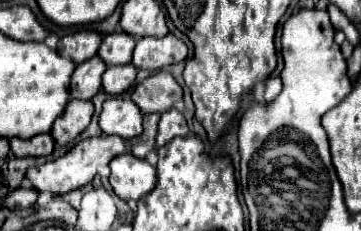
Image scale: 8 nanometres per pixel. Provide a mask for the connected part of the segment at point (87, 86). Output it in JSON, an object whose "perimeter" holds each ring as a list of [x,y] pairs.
{"perimeter":[[[97,55],[83,61],[83,65],[77,65],[71,75],[71,95],[77,99],[91,99],[101,89],[101,75],[105,69],[105,61]]]}

